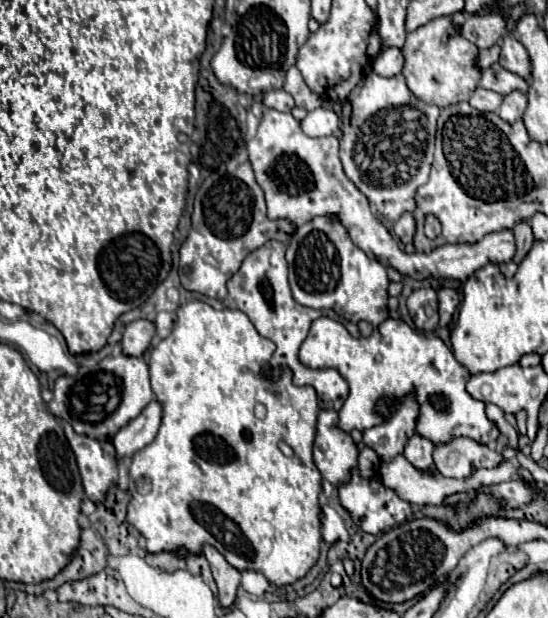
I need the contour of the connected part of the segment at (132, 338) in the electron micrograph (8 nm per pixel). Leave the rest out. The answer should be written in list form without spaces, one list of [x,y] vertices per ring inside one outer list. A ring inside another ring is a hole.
[[[147,319],[131,321],[125,327],[125,333],[121,339],[123,353],[131,355],[131,357],[141,357],[143,351],[151,345],[153,335],[155,335],[155,323],[153,321],[147,321]]]

